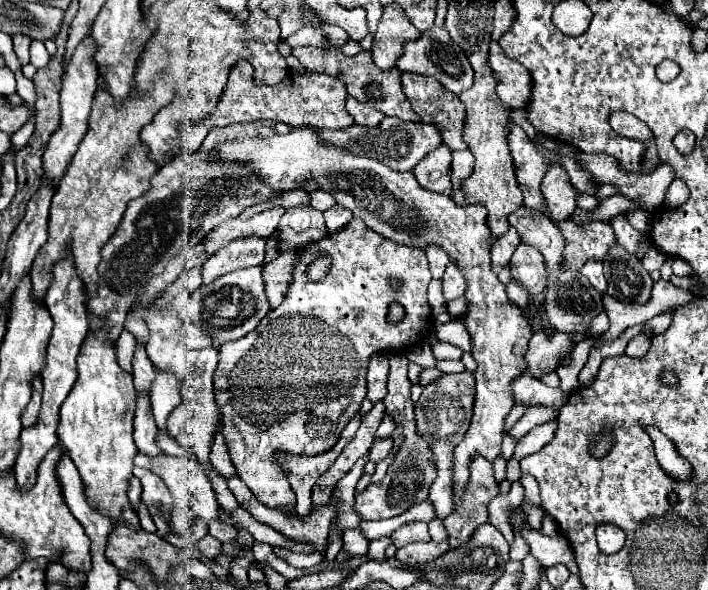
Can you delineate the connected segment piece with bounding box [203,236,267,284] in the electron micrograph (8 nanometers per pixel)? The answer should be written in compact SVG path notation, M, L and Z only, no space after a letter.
M245 236L229 242L221 250L217 250L205 264L203 264L203 284L217 280L221 274L261 266L265 258L265 242L267 238L259 236Z

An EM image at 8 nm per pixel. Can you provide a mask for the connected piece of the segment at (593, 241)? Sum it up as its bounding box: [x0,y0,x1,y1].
[559,218,615,270]

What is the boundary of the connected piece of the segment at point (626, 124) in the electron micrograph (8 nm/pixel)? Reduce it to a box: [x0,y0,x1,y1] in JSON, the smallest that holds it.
[611,112,659,164]

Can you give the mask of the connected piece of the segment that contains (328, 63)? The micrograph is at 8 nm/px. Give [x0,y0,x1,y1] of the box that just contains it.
[293,46,419,122]

